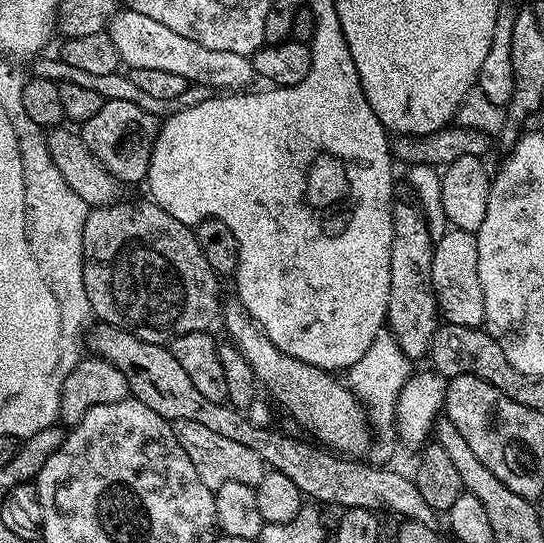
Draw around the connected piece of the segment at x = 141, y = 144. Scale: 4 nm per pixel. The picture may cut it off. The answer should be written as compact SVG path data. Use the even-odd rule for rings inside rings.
M131 101L102 102L99 113L91 117L91 121L80 124L79 134L87 149L95 153L102 165L117 178L118 183L128 185L146 178L151 165L151 149L155 145L155 137L159 133L162 120L156 115L147 113L147 109L139 109Z

